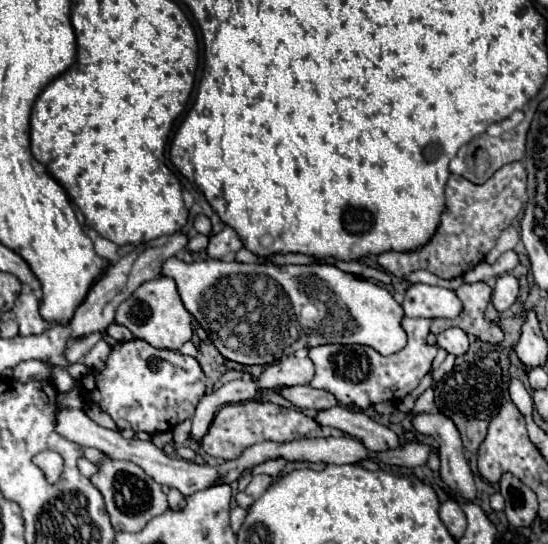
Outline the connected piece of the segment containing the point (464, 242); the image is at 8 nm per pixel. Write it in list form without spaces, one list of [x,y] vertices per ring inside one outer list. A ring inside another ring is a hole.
[[[521,162],[503,166],[481,186],[451,174],[445,186],[445,212],[441,214],[441,224],[433,238],[425,246],[411,252],[383,252],[377,256],[377,264],[395,276],[407,276],[415,270],[429,270],[439,278],[463,276],[485,260],[499,234],[511,226],[515,216],[521,212],[527,200],[525,188],[527,174]]]

